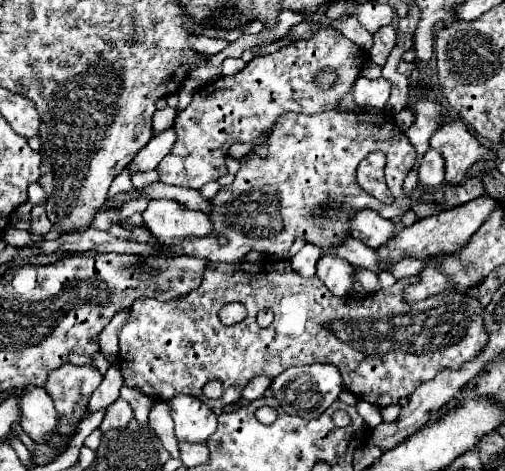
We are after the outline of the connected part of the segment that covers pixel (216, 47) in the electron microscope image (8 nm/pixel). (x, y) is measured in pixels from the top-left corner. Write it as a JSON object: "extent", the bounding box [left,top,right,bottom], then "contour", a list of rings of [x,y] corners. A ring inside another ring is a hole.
{"extent":[189,36,229,56],"contour":[[[195,36],[189,40],[189,44],[193,49],[208,56],[221,52],[229,44],[225,39],[208,38],[206,36]]]}

